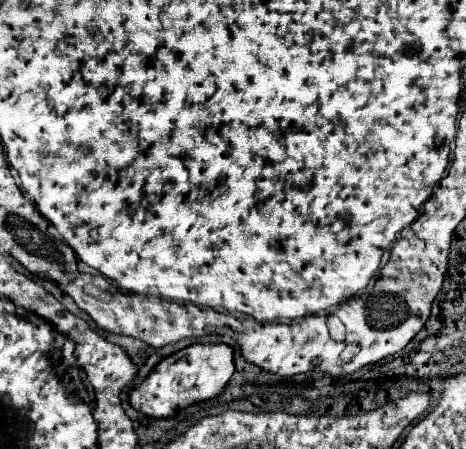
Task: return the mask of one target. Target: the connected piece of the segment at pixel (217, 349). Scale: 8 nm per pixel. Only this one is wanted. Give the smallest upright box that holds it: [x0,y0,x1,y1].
[129,344,235,418]

